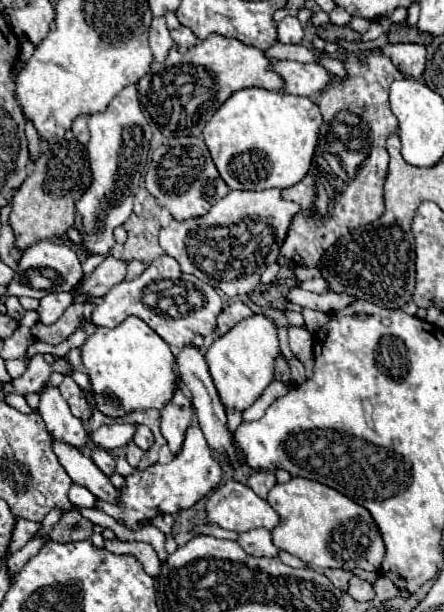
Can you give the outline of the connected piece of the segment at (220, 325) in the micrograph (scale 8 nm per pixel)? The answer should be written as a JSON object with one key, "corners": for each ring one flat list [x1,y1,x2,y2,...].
{"corners":[[235,302,231,306,227,306,225,310,221,310,221,314,217,316,217,328,215,328,215,332,211,332,211,336,205,338,205,346,209,346,211,342,215,342,223,334,227,334,237,322,241,322,249,316,251,316,251,310,243,302]]}

